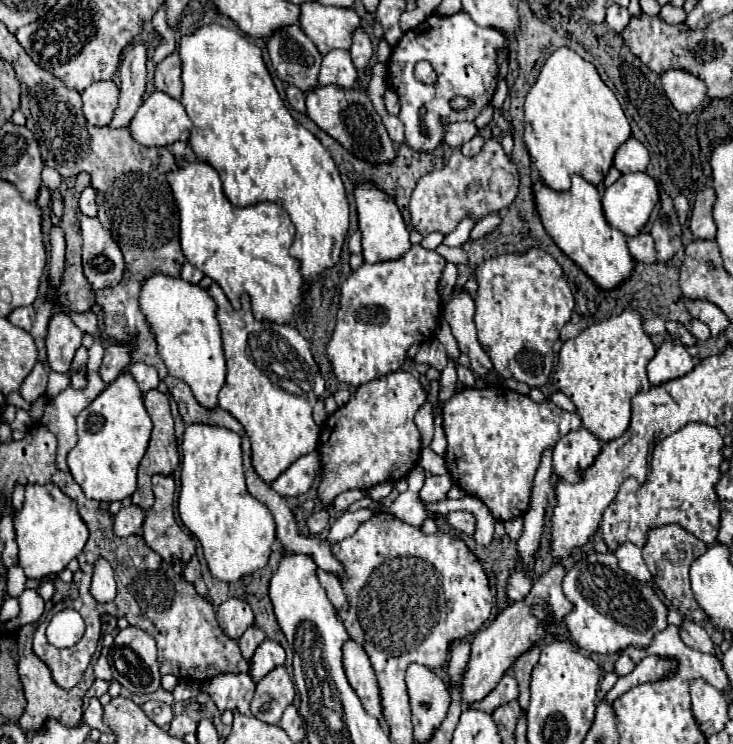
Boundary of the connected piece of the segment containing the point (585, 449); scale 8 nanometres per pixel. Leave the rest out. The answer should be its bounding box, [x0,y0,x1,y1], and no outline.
[552,426,602,482]

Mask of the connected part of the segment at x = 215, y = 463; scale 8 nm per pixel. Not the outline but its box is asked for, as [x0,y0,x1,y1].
[178,424,276,582]

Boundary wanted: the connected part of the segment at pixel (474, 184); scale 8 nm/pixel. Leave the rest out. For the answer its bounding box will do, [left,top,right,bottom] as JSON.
[410,138,518,236]

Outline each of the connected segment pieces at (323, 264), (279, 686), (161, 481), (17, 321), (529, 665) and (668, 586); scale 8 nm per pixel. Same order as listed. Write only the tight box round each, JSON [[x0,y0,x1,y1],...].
[[178,24,348,282],[252,666,296,724],[144,476,196,564],[8,306,36,332],[512,644,540,714],[642,524,706,622]]

